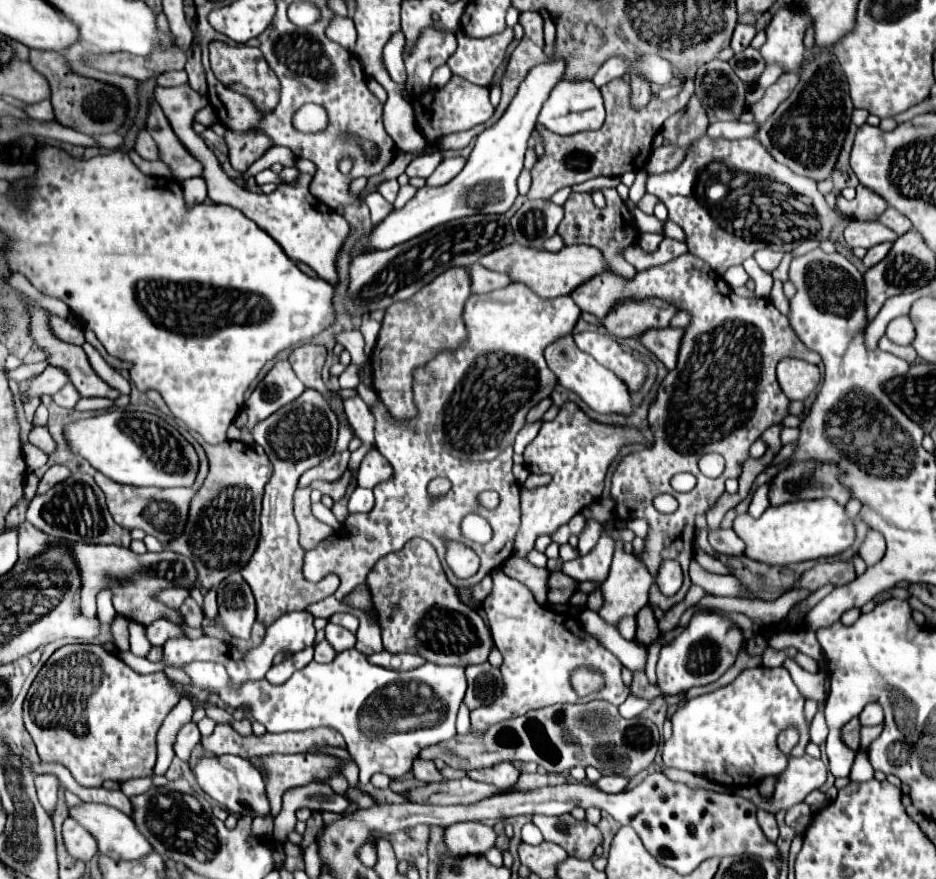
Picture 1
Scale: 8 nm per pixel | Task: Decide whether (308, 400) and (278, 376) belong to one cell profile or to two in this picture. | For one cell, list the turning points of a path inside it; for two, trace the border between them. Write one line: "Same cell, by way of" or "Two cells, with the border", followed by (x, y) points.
Two cells, with the border (255, 444), (253, 429), (261, 421), (275, 414), (285, 405), (291, 404), (291, 401), (298, 400), (299, 395), (306, 391), (306, 388)

